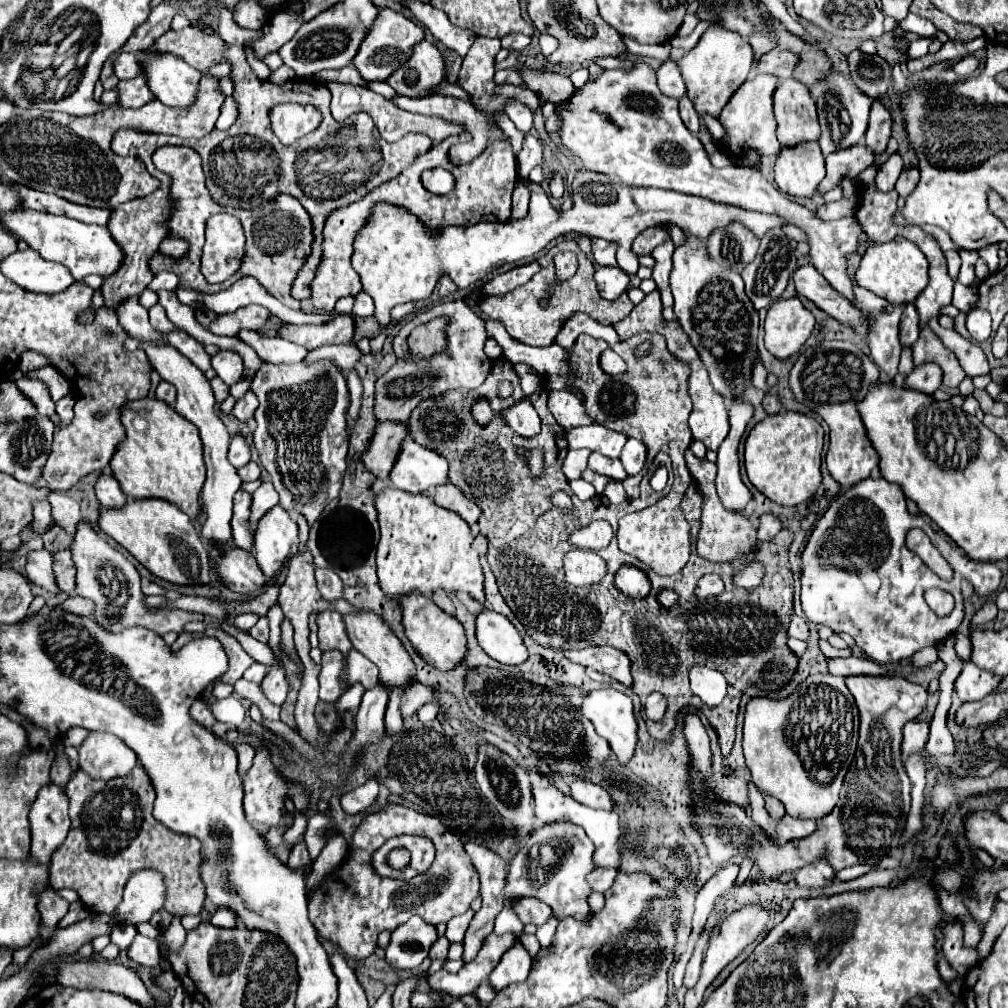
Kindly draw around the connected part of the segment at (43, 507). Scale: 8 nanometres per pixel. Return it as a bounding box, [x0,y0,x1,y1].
[31,501,53,531]

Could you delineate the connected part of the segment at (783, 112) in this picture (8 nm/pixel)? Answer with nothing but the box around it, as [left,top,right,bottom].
[775,79,821,147]

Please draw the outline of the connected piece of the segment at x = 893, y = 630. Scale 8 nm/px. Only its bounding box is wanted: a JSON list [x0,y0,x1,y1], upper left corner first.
[801,477,1001,665]

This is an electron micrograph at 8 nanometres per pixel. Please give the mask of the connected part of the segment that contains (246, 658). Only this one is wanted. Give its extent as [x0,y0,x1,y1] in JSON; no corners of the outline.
[203,625,253,685]

